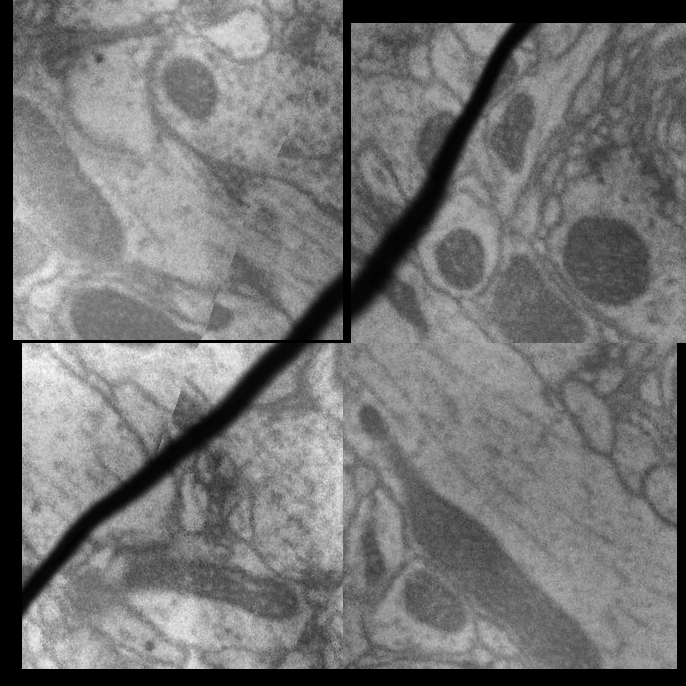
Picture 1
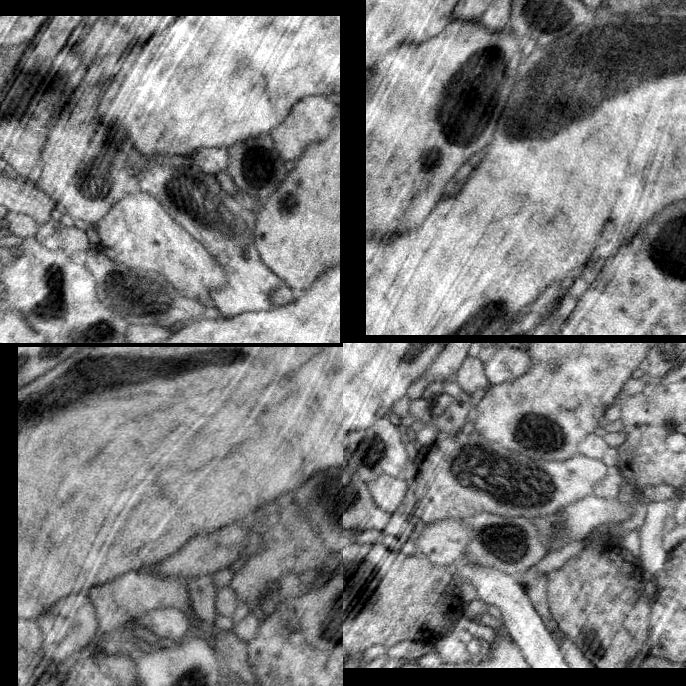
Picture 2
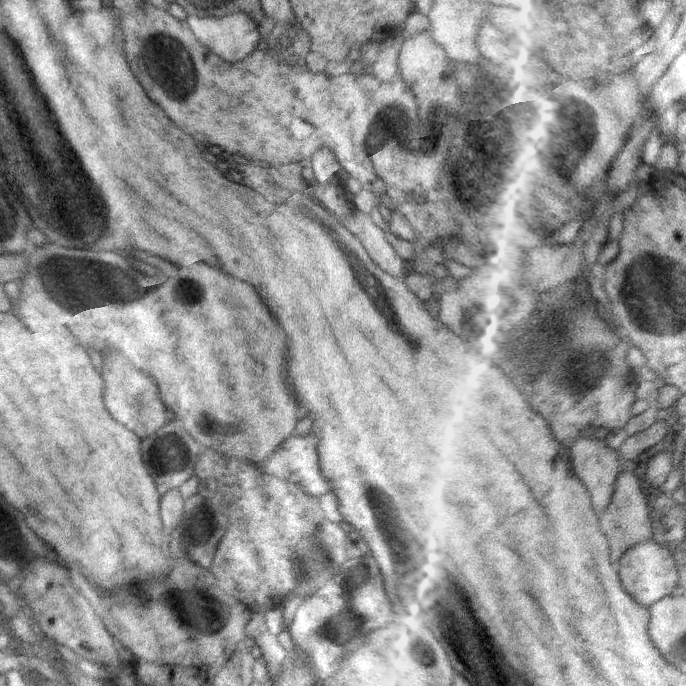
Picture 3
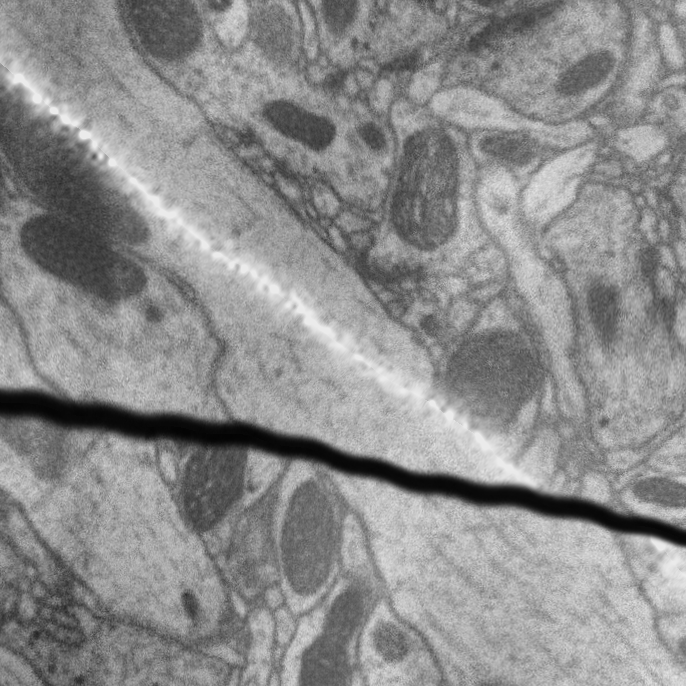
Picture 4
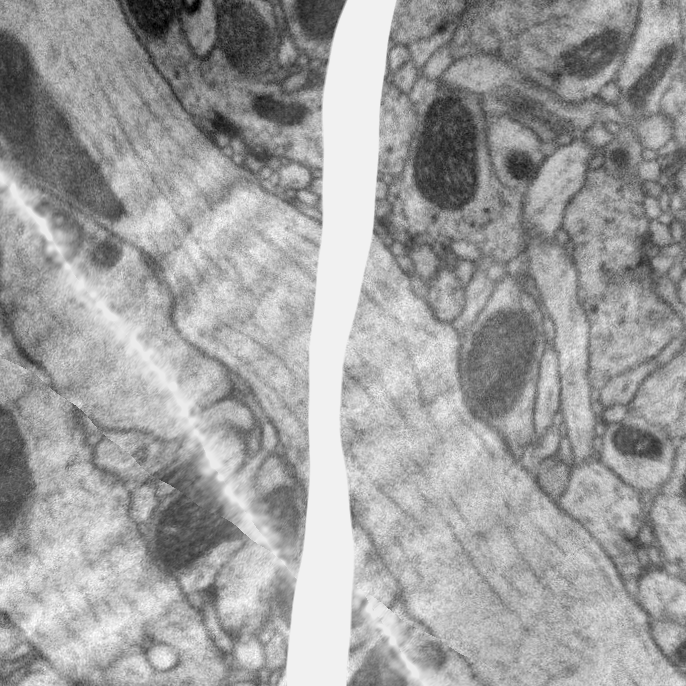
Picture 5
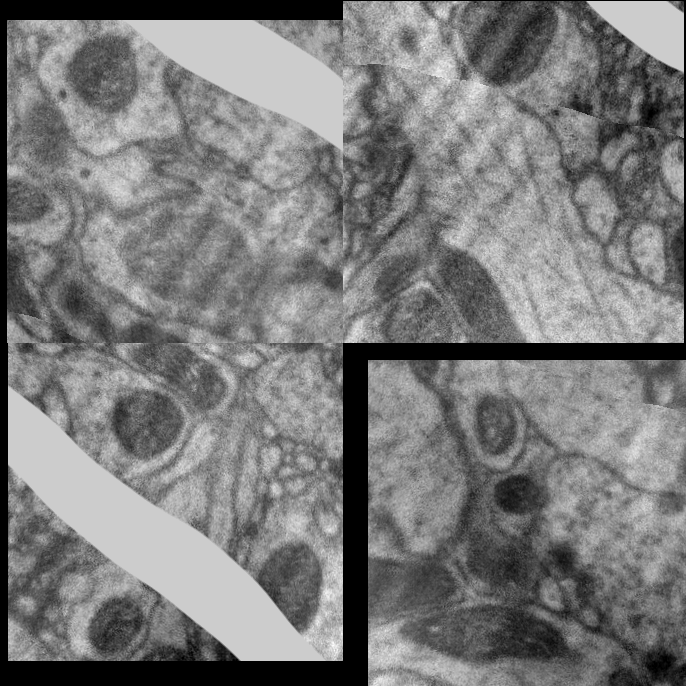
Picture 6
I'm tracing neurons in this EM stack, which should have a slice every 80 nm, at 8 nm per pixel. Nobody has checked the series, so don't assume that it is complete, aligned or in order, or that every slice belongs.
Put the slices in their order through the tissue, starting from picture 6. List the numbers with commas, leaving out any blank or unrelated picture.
6, 1, 3, 2, 4, 5

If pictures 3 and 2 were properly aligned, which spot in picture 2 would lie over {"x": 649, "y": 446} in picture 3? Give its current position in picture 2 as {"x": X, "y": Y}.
{"x": 201, "y": 617}

